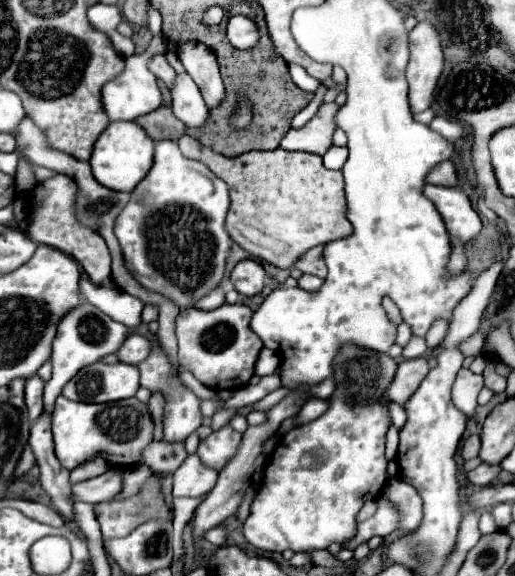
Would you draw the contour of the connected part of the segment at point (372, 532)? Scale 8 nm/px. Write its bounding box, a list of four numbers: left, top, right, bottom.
[344,498,400,550]

